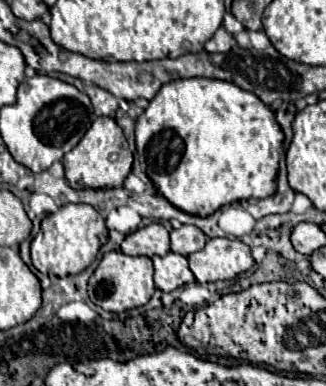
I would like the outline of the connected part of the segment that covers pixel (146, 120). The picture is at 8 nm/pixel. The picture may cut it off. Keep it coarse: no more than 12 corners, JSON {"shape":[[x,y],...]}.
{"shape":[[216,79],[162,85],[136,121],[144,173],[208,217],[276,193],[284,133]]}

